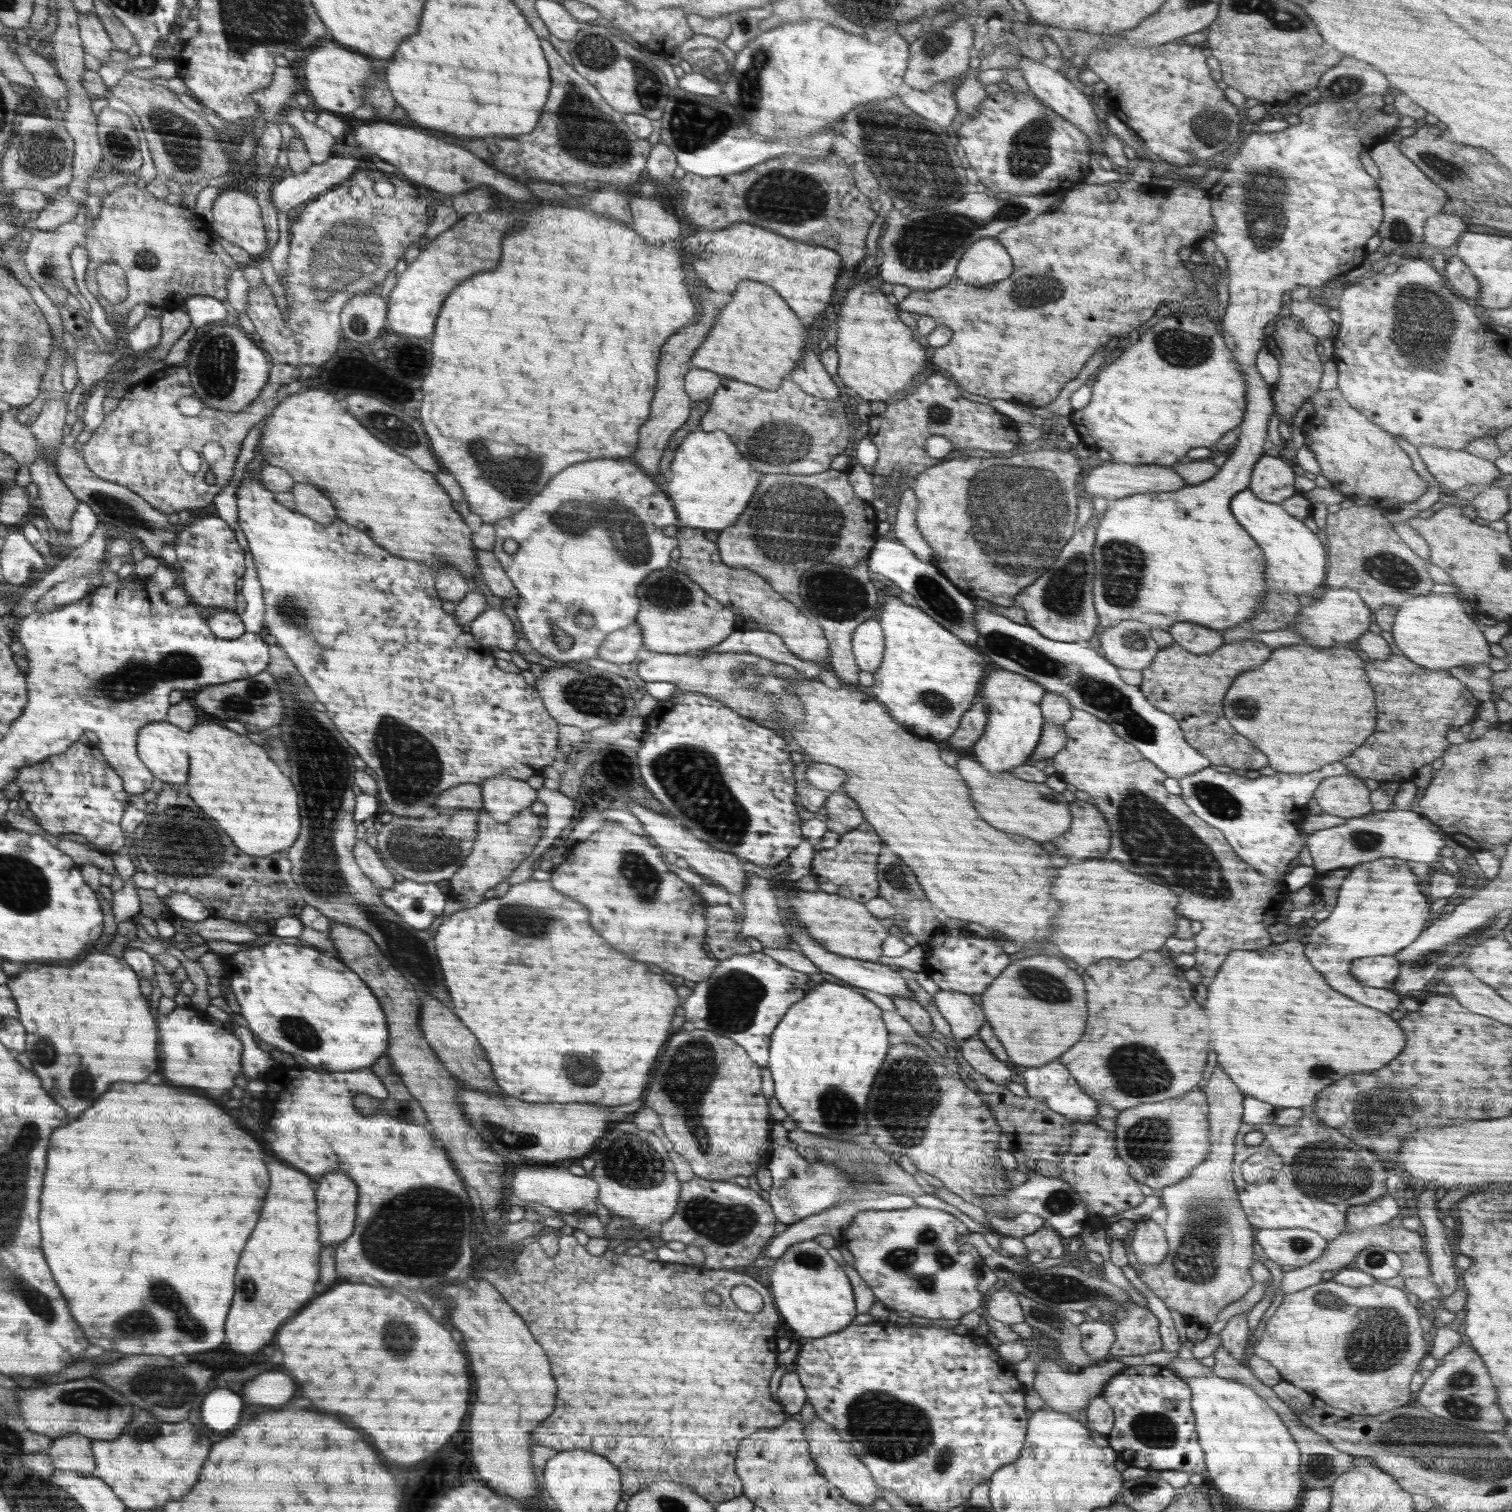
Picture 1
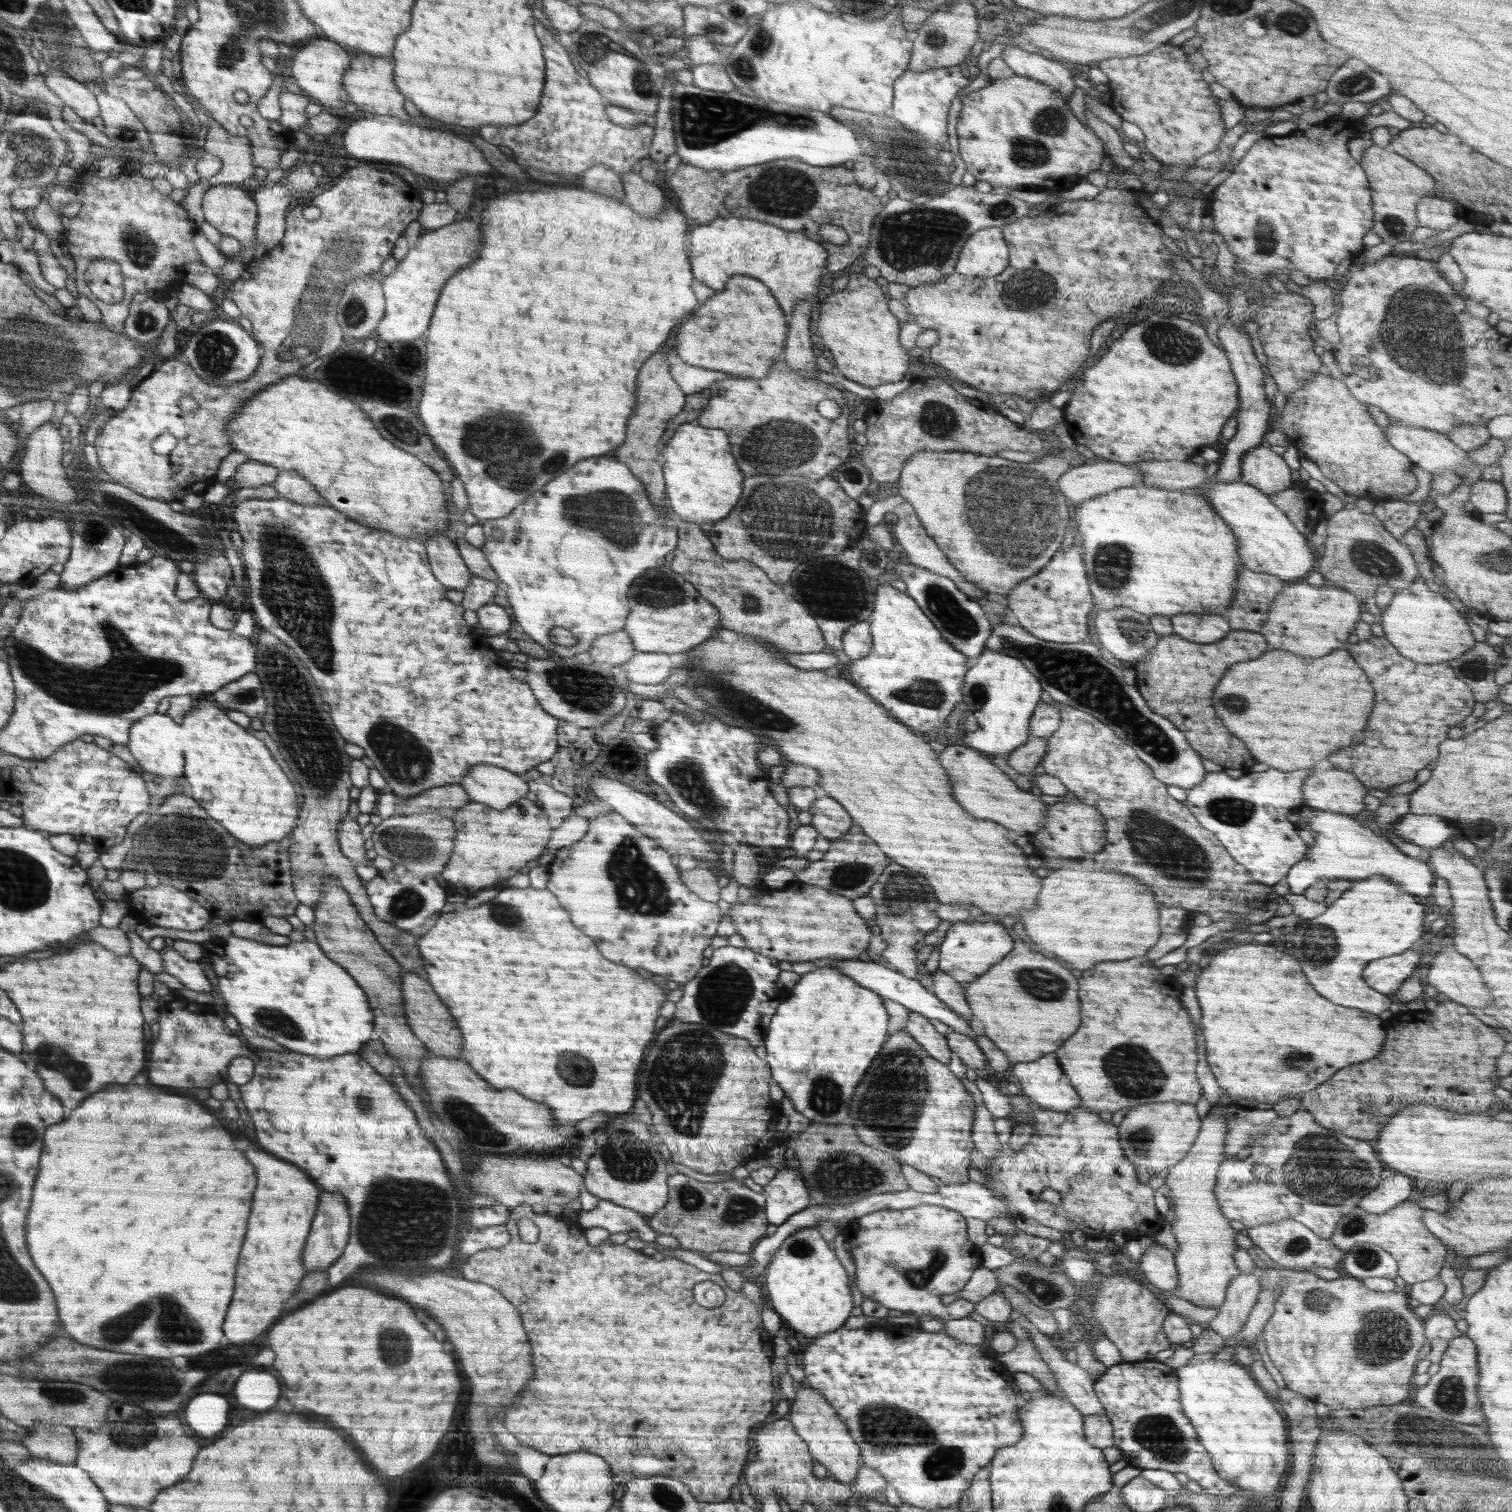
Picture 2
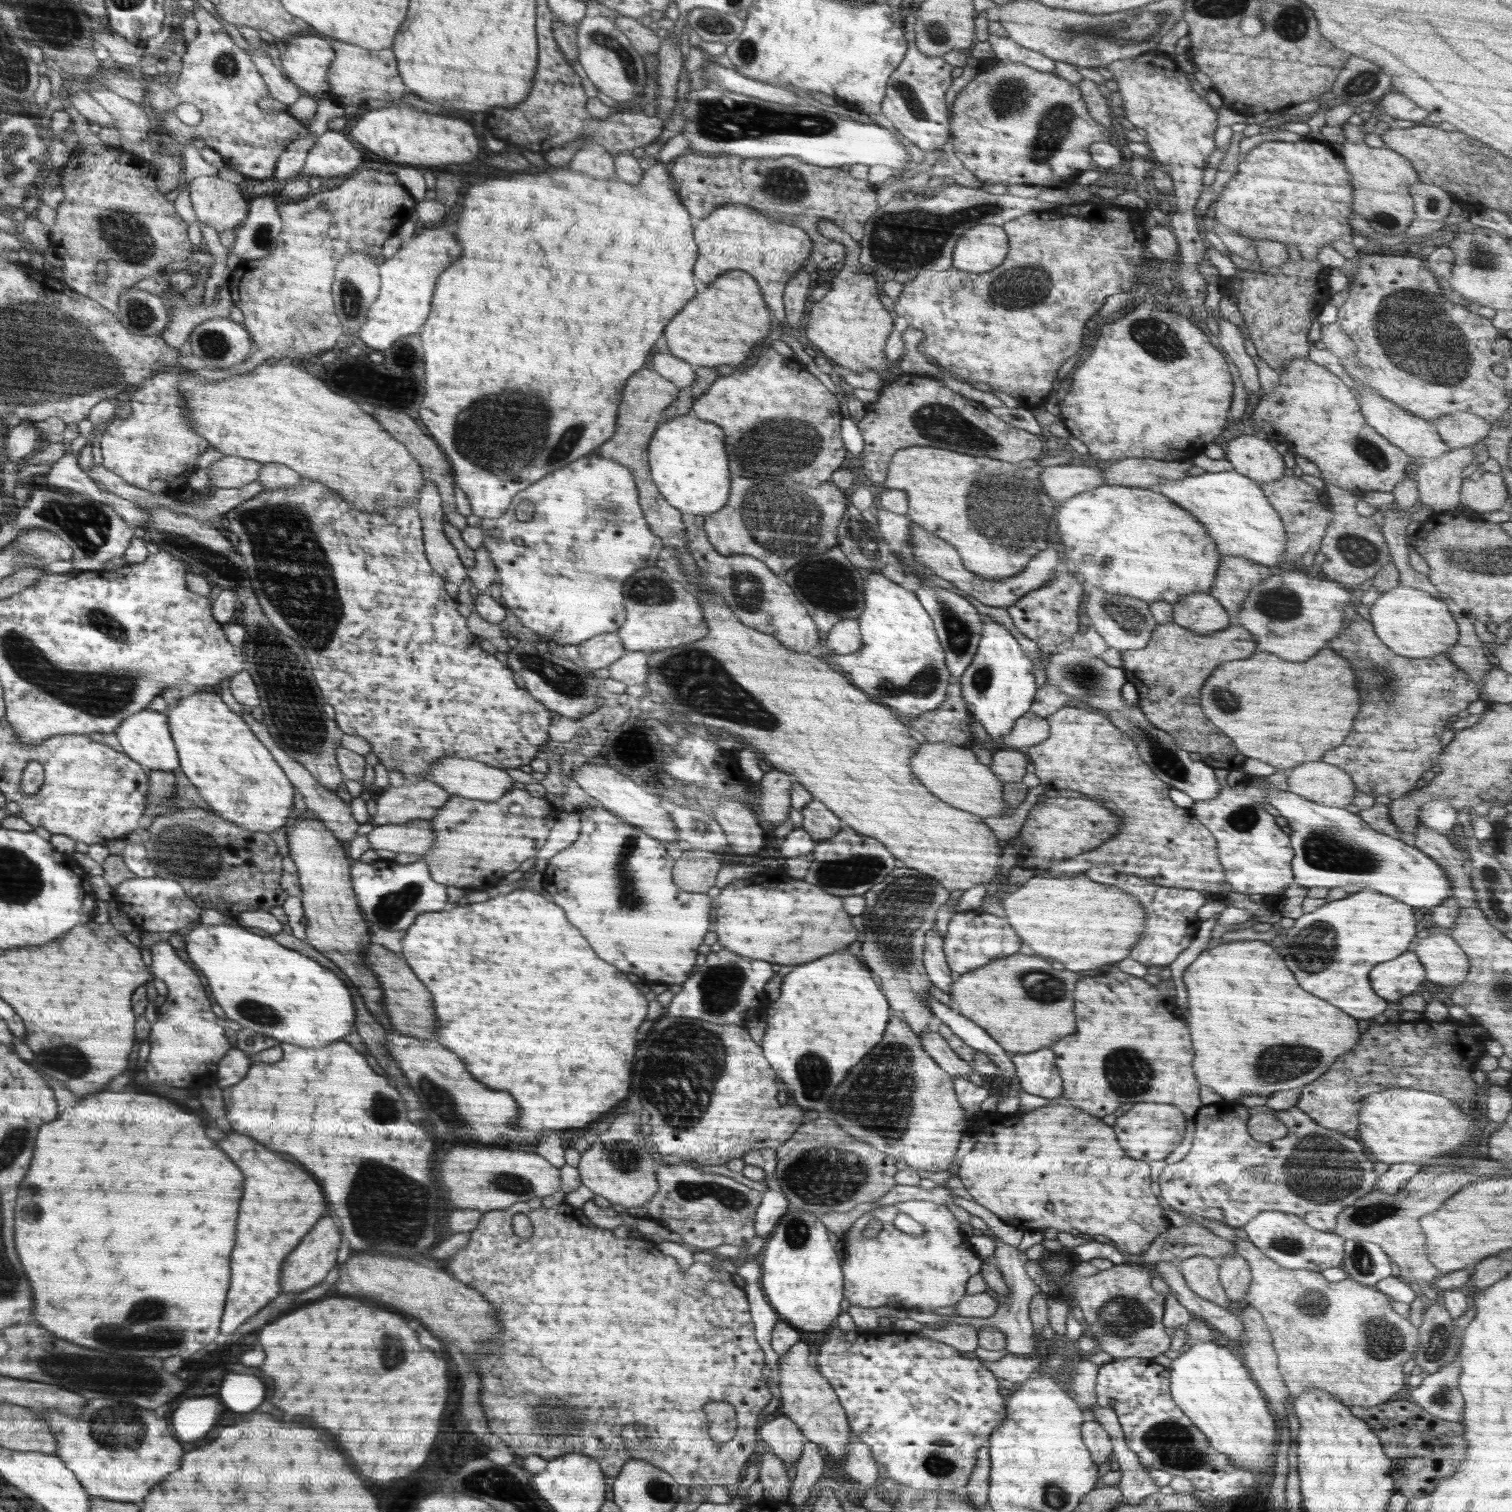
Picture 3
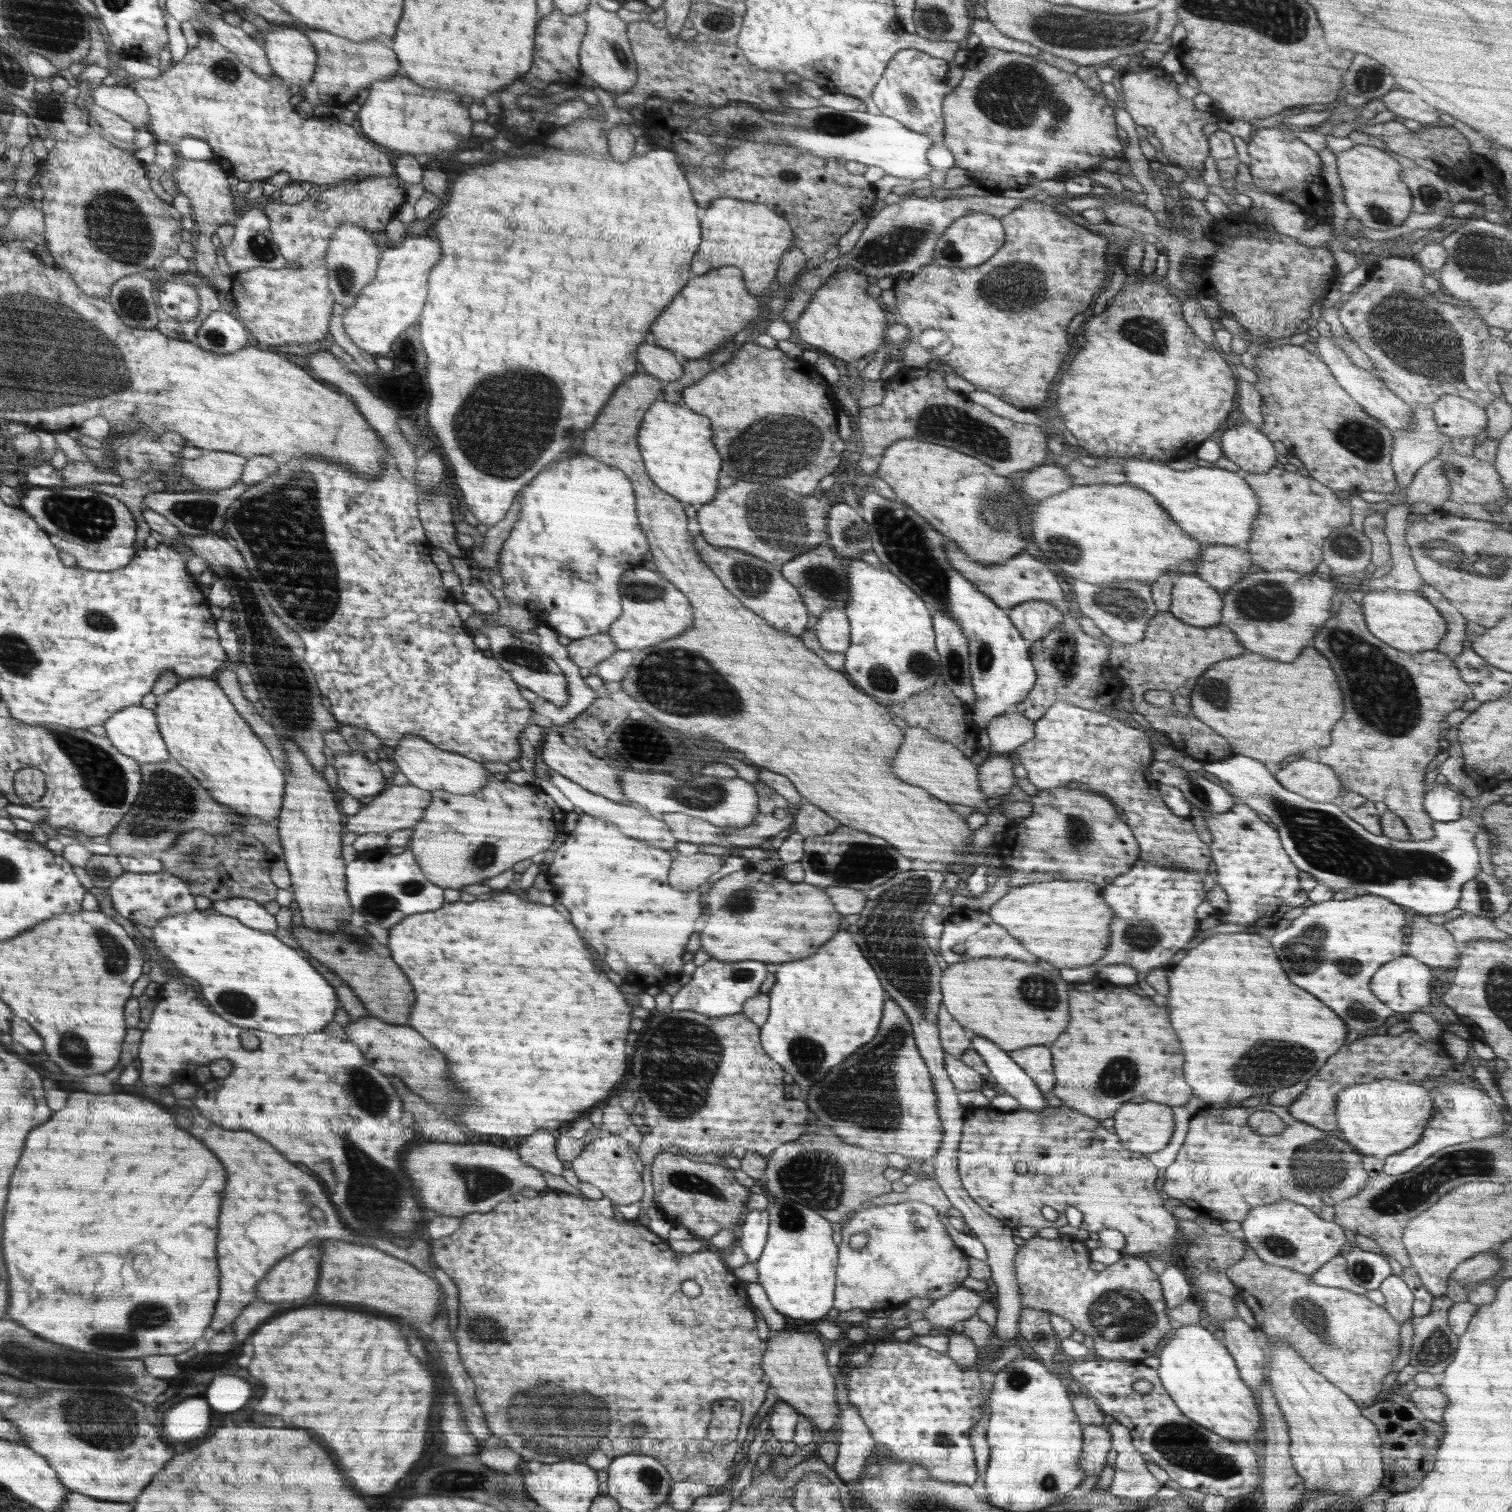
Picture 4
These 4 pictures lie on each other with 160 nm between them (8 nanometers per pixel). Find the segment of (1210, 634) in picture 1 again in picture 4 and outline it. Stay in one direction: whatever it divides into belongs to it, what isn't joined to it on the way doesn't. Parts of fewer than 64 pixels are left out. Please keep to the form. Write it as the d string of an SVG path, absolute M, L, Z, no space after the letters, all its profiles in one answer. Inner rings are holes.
M1195 572L1180 574L1171 590L1169 611L1190 626L1216 626L1222 618L1223 597Z

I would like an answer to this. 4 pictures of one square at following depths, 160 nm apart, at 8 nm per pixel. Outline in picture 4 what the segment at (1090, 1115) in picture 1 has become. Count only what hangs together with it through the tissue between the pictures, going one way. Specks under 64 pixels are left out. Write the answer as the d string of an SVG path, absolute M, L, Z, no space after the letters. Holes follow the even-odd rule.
M1035 1045L1010 1051L1011 1059L1025 1070L1036 1086L1045 1094L1051 1094L1055 1087L1053 1056L1050 1048Z

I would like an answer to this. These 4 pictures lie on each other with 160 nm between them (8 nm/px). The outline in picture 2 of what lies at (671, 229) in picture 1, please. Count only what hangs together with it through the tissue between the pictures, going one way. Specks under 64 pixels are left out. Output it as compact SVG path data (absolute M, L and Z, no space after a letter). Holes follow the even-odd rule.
M632 172L620 173L623 187L626 192L628 205L638 214L644 214L646 218L652 218L657 212L663 210L667 204L662 190L653 182L648 182L640 174Z

